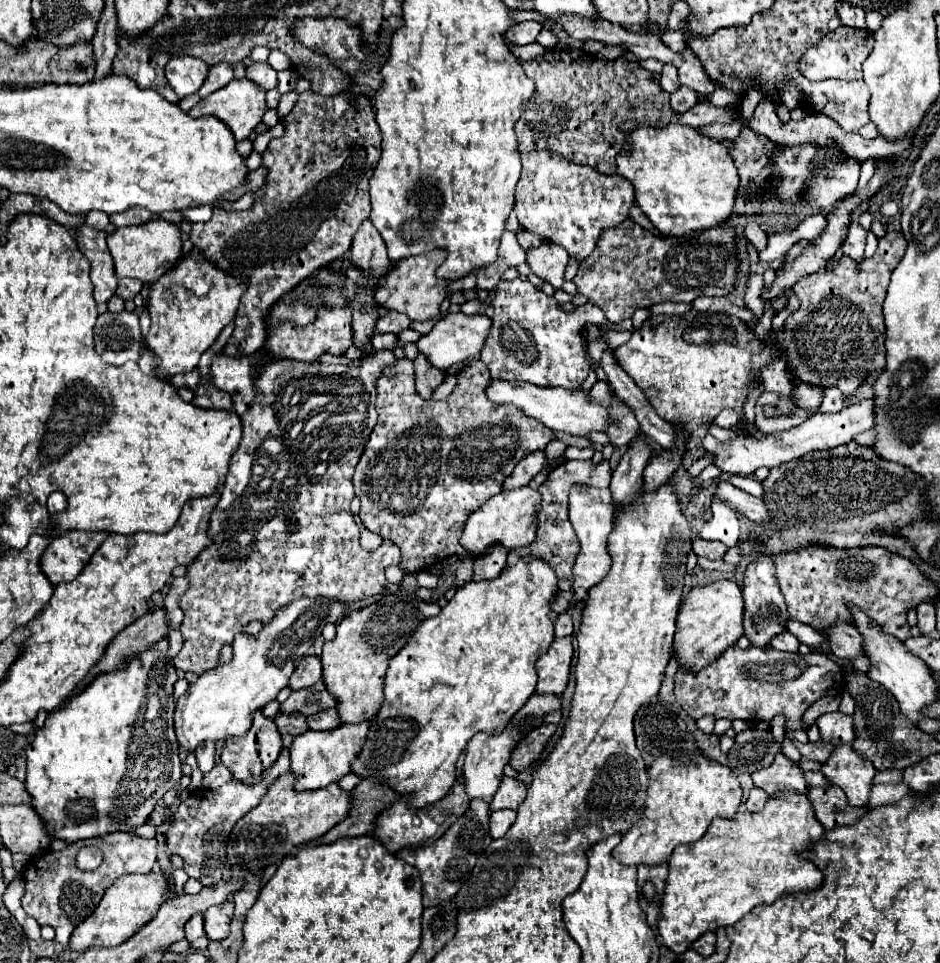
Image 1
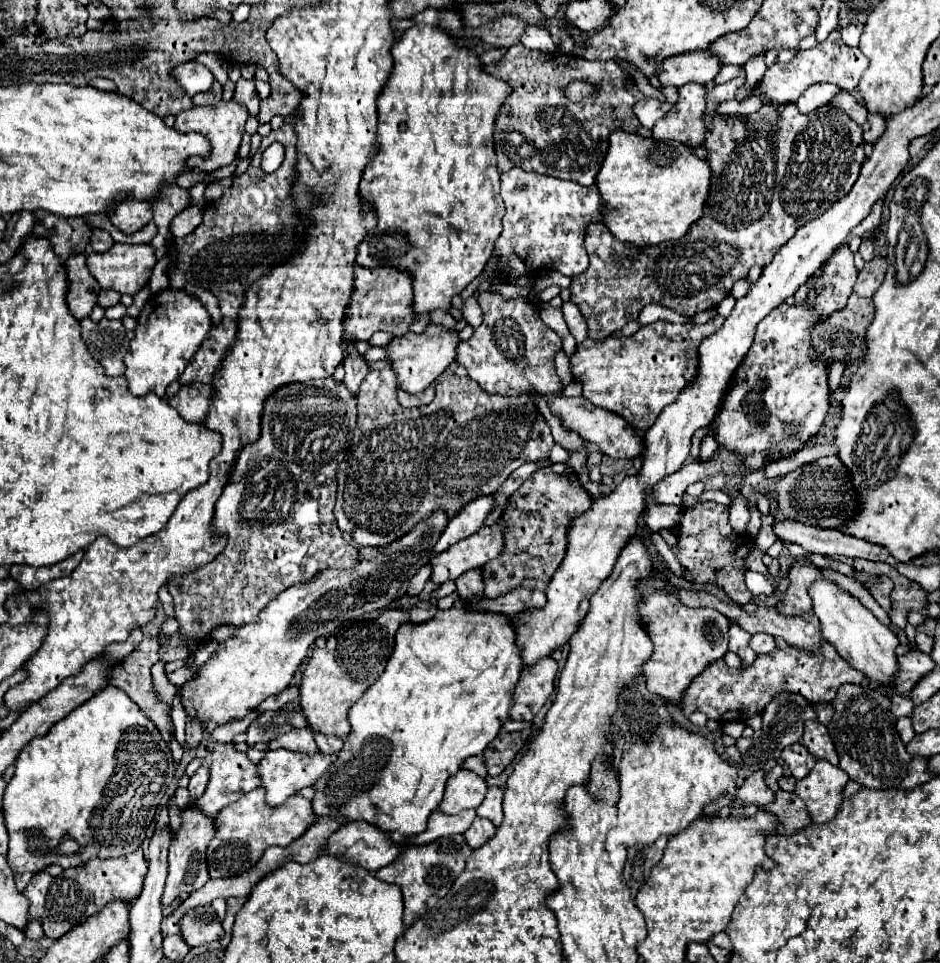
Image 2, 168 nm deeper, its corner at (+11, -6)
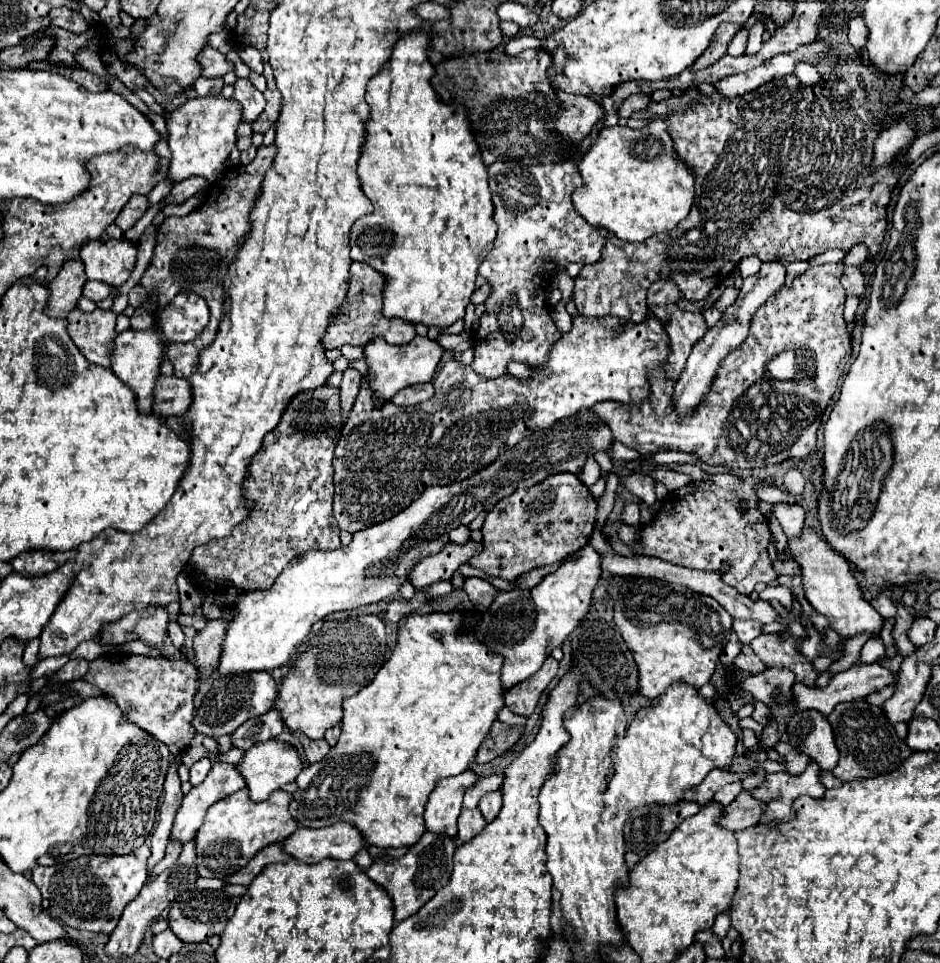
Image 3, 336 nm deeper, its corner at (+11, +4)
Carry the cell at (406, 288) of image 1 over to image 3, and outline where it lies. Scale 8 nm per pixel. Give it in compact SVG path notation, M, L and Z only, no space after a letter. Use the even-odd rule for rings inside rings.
M358 261L350 265L350 289L346 301L338 307L338 313L330 317L330 325L320 339L324 349L336 349L342 345L366 345L374 337L384 337L390 345L404 345L416 337L412 323L402 319L388 319L382 315L382 287L384 277L370 265Z

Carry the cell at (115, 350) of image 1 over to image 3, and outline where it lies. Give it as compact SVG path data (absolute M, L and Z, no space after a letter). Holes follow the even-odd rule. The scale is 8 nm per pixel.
M72 309L68 313L68 333L74 345L82 351L82 355L100 367L110 367L110 345L116 337L116 315L112 311L94 309L92 313L84 313L80 309Z

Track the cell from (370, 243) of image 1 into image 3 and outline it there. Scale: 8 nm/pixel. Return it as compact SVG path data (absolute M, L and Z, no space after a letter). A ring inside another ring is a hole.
M346 369L344 371L344 379L340 385L340 405L342 405L342 415L346 417L348 411L352 409L356 395L360 391L360 373L356 369Z

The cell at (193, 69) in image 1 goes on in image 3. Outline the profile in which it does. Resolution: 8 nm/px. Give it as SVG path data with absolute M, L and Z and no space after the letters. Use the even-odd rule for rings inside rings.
M210 45L202 49L202 53L198 55L198 63L202 65L202 75L206 77L222 77L234 69L234 65Z

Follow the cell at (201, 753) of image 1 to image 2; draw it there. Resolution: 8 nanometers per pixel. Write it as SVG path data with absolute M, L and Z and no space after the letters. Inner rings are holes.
M188 719L186 721L186 745L188 745L188 749L196 749L202 741L202 735L204 735L202 725L194 719Z

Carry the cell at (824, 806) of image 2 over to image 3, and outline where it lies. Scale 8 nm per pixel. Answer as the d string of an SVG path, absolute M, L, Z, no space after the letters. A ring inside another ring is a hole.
M810 763L808 769L792 777L788 773L766 773L766 779L760 787L752 789L752 797L766 803L766 813L762 813L760 823L762 825L778 825L780 821L786 821L792 815L792 803L800 795L808 795L812 799L820 799L826 791L826 787L818 779L820 767L816 763Z

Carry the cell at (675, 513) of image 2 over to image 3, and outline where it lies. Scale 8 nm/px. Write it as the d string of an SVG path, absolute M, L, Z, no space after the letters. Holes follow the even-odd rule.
M636 503L626 505L626 507L624 507L624 511L622 511L622 515L620 515L620 521L622 521L622 523L626 523L626 525L636 527L636 525L640 523L640 507L638 507Z

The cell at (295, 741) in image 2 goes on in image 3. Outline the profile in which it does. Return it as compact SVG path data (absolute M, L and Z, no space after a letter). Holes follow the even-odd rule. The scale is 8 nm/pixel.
M294 733L294 737L300 739L300 743L304 745L308 763L316 763L316 761L320 761L320 759L326 757L326 753L330 751L330 745L328 745L324 739L320 739L320 741L312 741L312 739L306 739L304 735L296 735L296 733Z

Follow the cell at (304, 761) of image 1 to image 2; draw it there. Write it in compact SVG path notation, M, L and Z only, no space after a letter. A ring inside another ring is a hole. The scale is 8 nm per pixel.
M286 749L268 751L264 755L264 759L258 763L258 773L260 773L260 779L262 779L262 787L266 789L266 803L272 805L272 807L282 805L296 791L300 791L300 789L310 787L312 783L316 783L326 773L326 769L336 759L336 755L338 753L326 755L322 751L318 751L314 755L300 753L300 751L286 751Z

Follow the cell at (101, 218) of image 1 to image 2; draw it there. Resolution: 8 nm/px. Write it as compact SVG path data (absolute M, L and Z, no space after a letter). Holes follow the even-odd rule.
M92 229L92 235L90 235L90 249L92 251L98 251L98 253L104 253L112 247L112 237L110 233L102 231L102 229Z

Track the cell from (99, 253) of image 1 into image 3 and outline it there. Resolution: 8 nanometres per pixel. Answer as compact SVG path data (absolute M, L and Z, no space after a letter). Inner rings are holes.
M80 259L66 261L62 273L48 285L50 297L46 305L46 315L50 317L66 317L74 307L76 301L82 297L82 285L86 283L84 265Z

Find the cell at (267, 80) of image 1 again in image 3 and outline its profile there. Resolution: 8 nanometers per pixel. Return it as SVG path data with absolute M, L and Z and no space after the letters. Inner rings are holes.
M248 79L234 83L234 99L242 105L242 121L244 123L254 123L266 105L262 93Z

